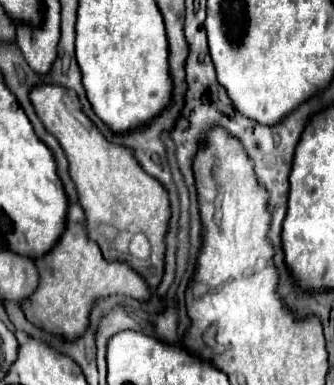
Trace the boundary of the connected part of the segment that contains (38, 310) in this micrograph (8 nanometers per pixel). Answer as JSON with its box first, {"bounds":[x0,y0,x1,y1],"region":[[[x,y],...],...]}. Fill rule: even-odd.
{"bounds":[21,202,149,340],"region":[[[69,202],[65,232],[61,234],[61,240],[57,240],[57,244],[43,258],[35,258],[35,266],[39,270],[37,292],[21,302],[29,322],[67,340],[73,340],[87,330],[89,310],[95,298],[105,294],[125,294],[137,300],[149,298],[147,282],[133,268],[123,262],[111,262],[103,258],[99,246],[87,238],[83,220],[77,212],[77,202]]]}

